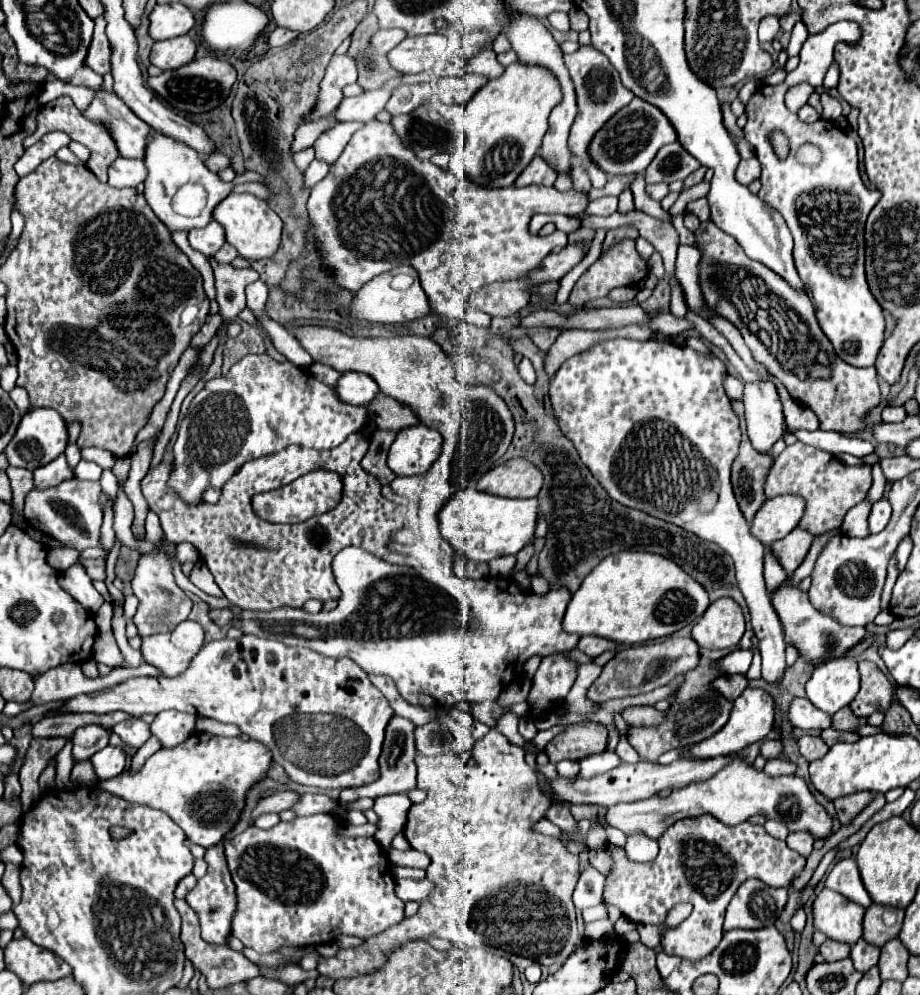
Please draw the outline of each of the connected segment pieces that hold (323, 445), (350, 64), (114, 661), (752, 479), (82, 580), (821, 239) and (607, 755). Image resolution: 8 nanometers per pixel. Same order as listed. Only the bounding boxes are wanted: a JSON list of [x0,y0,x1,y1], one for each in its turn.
[[169,355,367,503],[303,55,357,123],[93,633,127,669],[731,401,773,523],[57,565,103,613],[743,21,885,367],[581,751,621,777]]

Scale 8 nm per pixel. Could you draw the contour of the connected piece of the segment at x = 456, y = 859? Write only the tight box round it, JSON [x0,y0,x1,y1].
[317,729,581,979]

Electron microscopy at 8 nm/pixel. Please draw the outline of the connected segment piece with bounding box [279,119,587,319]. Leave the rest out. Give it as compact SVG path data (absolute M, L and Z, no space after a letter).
M377 119L365 123L353 133L343 155L331 165L329 175L311 189L307 201L311 219L307 233L307 253L291 263L291 271L287 271L285 279L279 283L281 291L295 297L301 295L305 287L303 269L311 265L327 271L333 275L337 285L353 293L373 277L391 271L397 265L411 265L421 275L421 287L429 297L431 309L437 315L461 319L469 293L481 289L487 283L519 279L535 269L553 247L567 245L567 235L563 231L555 231L547 237L531 235L529 219L535 213L579 215L587 207L587 195L577 193L575 189L567 193L559 193L553 187L541 185L489 189L473 183L471 179L457 179L453 173L433 165L431 161L417 159L413 149L405 149L405 143L401 137L397 137L391 123L381 123Z

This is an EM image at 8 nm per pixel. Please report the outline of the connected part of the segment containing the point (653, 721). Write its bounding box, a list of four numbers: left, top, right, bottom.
[623,707,665,727]

